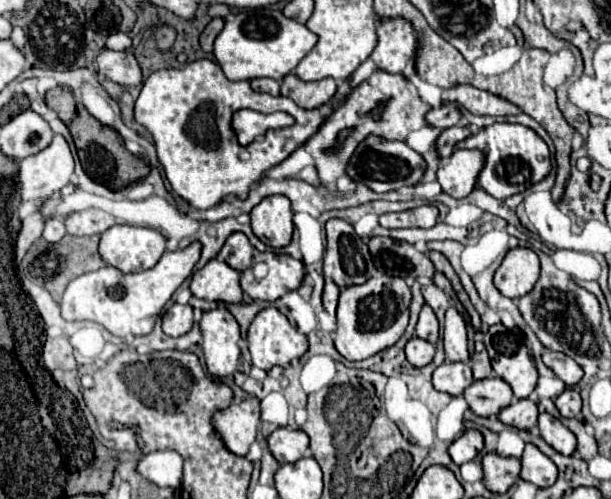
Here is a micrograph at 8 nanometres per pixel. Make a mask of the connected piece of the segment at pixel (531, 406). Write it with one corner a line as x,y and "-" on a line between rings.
529,398
513,400
509,406
505,406
499,412
499,420
503,424
509,424
521,430
529,430
537,424
537,404

